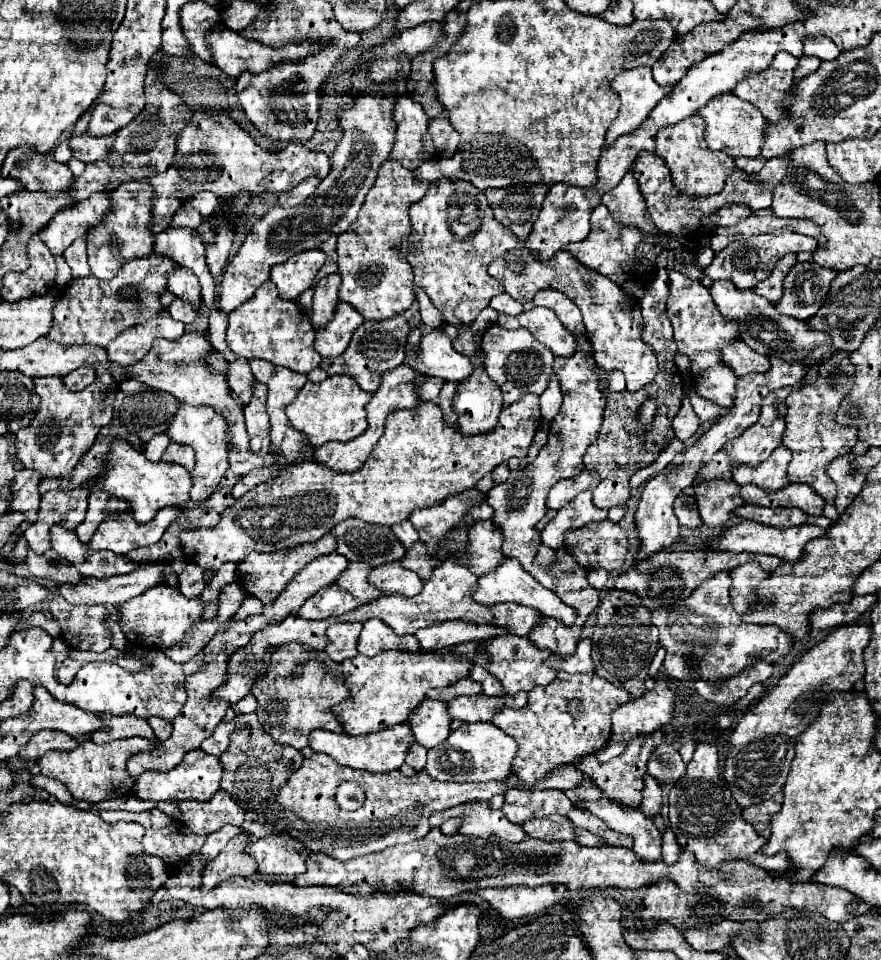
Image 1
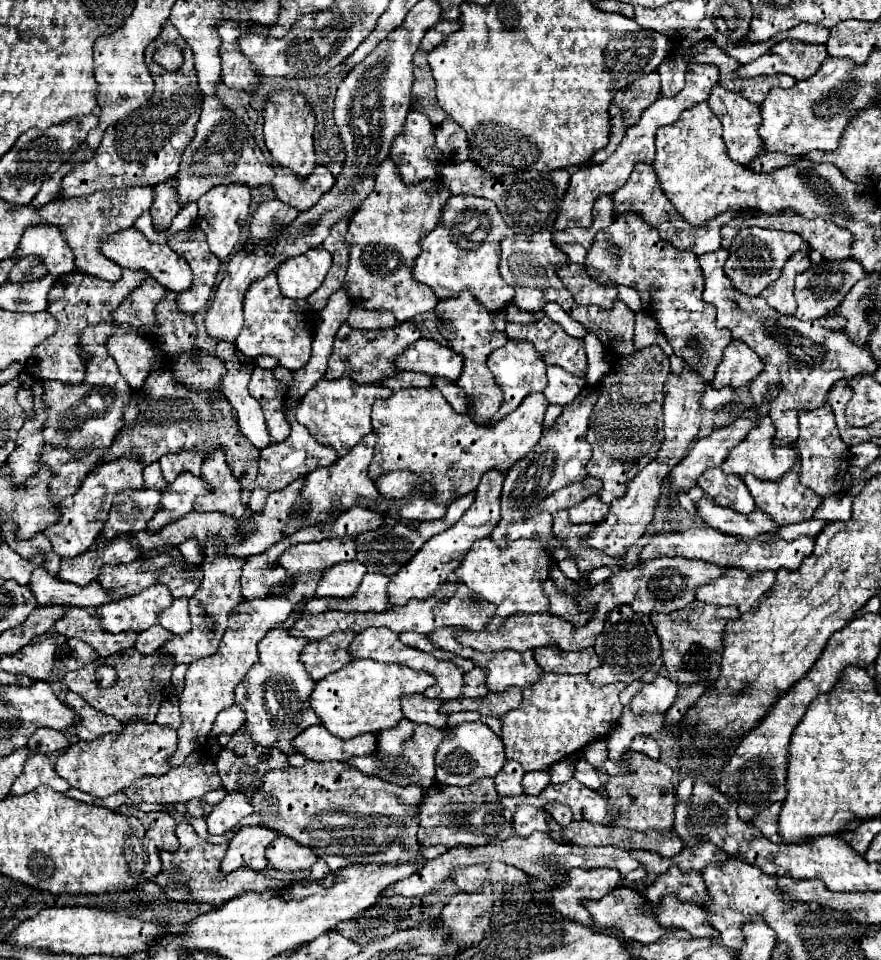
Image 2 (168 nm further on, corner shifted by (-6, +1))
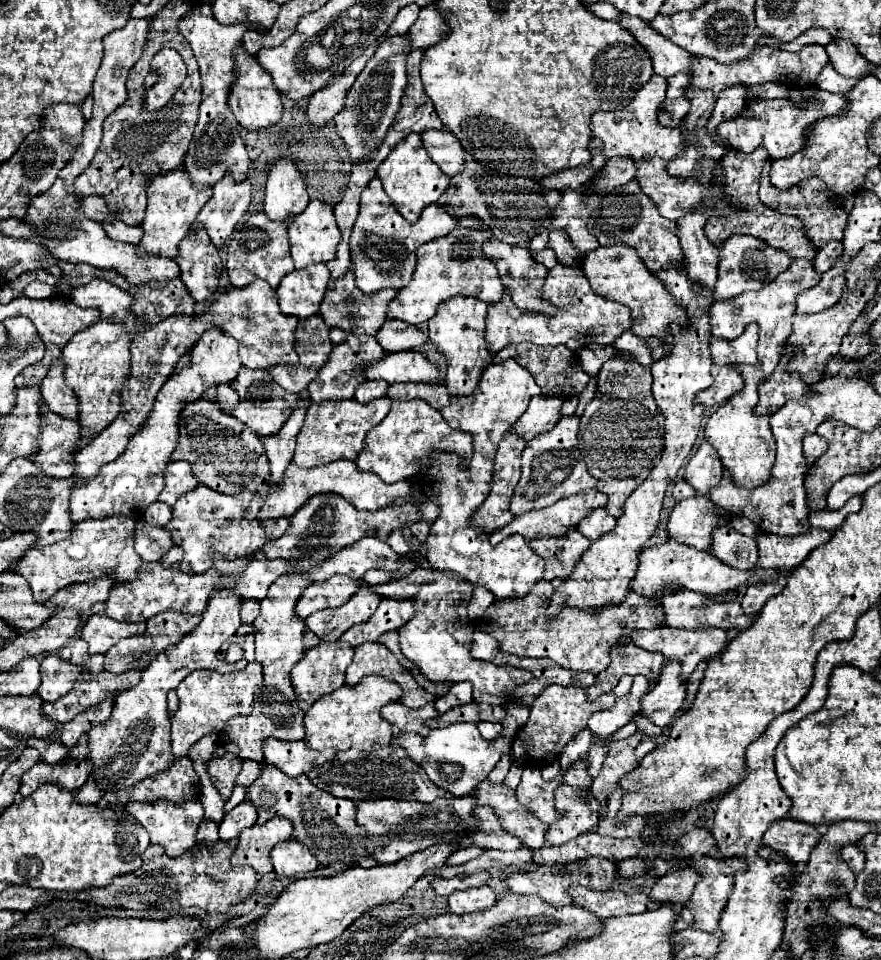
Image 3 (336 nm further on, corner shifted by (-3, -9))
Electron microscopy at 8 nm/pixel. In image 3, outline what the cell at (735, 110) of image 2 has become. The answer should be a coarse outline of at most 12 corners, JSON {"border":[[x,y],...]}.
{"border":[[747,86],[721,92],[707,122],[707,134],[725,150],[733,150],[717,136],[717,126],[735,120],[745,108]]}

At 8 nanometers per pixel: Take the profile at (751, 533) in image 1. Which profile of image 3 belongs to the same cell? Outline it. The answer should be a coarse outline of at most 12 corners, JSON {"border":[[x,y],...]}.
{"border":[[675,540],[641,550],[631,590],[717,596],[773,580]]}

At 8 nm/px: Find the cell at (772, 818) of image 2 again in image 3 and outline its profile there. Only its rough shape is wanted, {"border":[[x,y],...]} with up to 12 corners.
{"border":[[785,818],[767,828],[763,842],[797,864],[809,860],[821,834]]}

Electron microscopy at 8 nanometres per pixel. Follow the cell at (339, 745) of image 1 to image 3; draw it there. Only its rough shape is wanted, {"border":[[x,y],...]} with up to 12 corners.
{"border":[[265,740],[265,760],[289,776],[321,766],[337,752],[301,742]]}

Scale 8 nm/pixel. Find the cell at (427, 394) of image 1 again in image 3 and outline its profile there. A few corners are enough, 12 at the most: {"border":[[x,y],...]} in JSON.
{"border":[[383,380],[363,382],[355,400],[365,404],[383,398],[389,384]]}

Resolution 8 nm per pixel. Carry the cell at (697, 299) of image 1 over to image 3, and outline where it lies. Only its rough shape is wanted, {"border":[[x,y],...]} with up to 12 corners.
{"border":[[625,244],[585,256],[593,292],[631,308],[641,338],[689,324],[663,282]]}

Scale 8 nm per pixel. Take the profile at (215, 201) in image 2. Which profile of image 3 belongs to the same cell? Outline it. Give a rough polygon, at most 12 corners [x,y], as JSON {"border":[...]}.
{"border":[[225,176],[197,214],[221,250],[249,210],[249,180]]}

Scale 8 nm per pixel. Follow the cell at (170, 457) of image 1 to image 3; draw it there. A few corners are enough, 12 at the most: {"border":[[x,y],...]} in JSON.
{"border":[[169,462],[159,500],[177,498],[199,484],[191,464]]}

